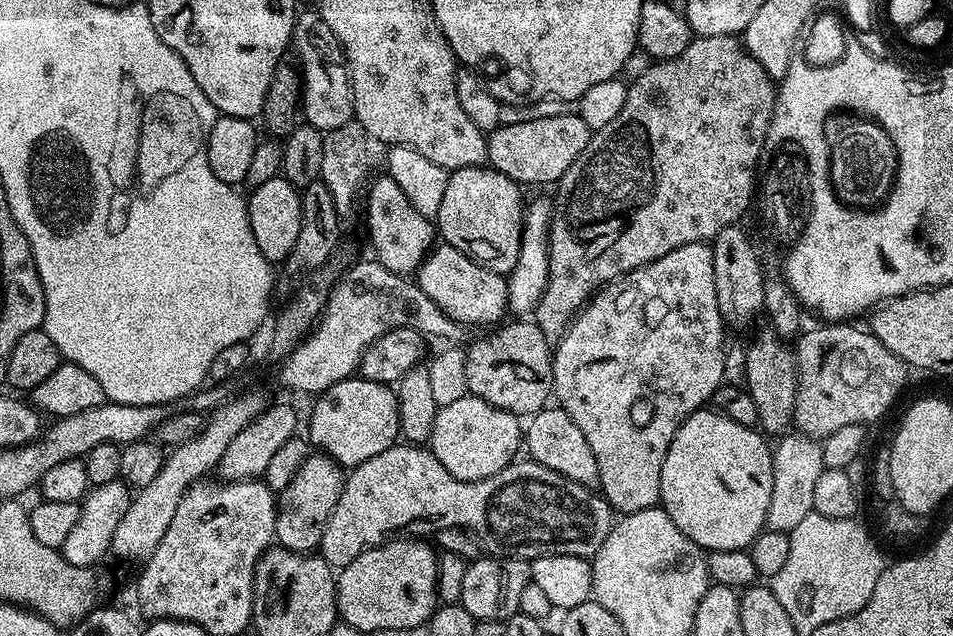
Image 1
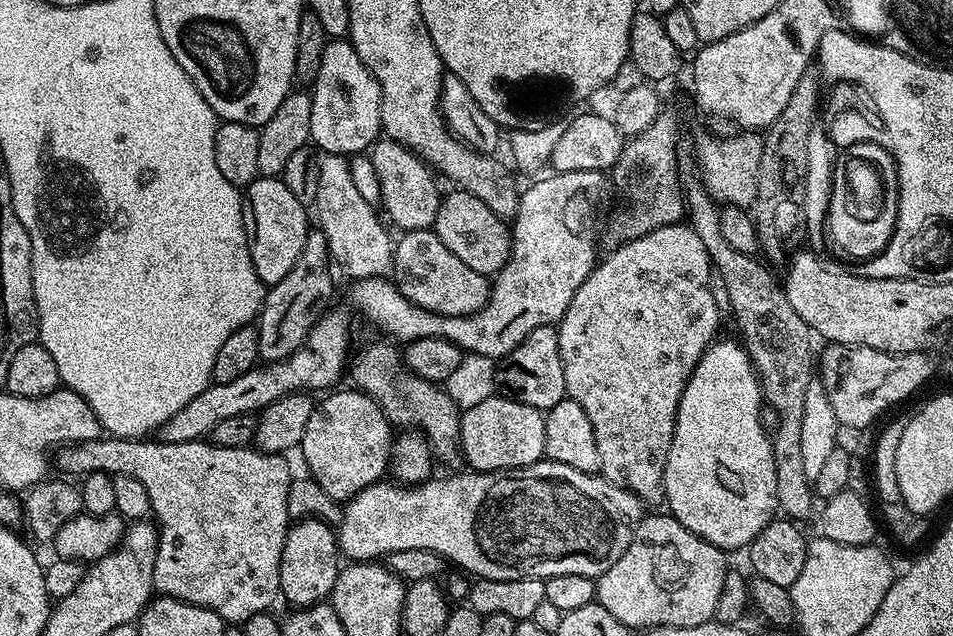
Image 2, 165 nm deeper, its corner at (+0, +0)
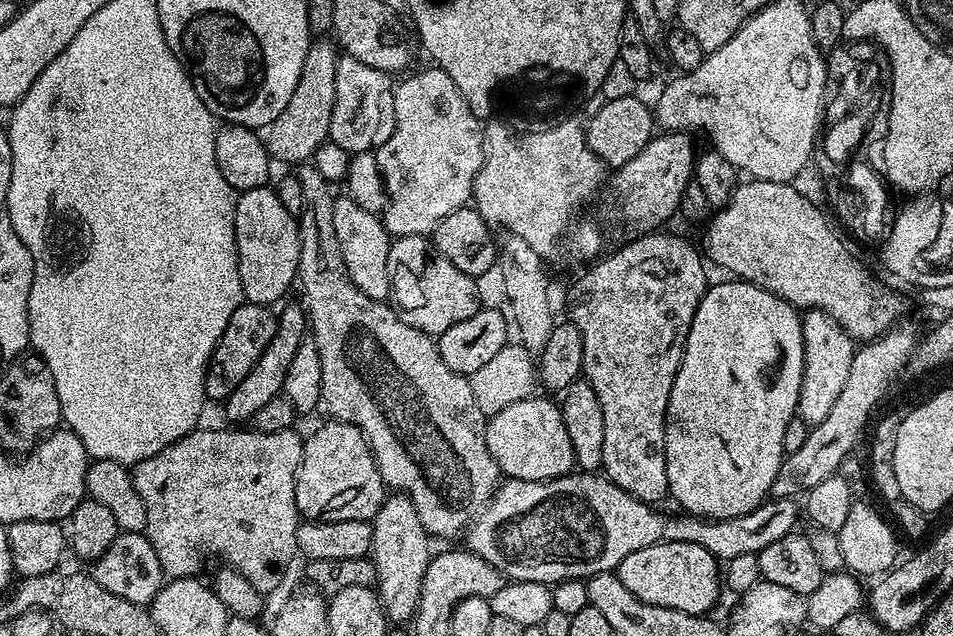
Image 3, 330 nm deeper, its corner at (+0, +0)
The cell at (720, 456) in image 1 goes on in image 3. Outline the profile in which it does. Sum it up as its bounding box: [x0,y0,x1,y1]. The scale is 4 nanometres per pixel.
[666,279,804,520]

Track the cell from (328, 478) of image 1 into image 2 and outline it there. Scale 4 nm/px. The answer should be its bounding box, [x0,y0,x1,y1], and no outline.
[280,520,341,610]

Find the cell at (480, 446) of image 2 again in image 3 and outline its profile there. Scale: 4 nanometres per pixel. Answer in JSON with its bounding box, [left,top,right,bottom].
[484,394,576,480]

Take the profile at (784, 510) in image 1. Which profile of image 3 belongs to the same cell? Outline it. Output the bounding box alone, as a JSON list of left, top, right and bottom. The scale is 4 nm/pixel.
[798,308,854,426]

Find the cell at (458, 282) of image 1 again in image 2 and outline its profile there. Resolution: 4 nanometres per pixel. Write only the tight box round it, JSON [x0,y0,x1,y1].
[392,228,490,316]

